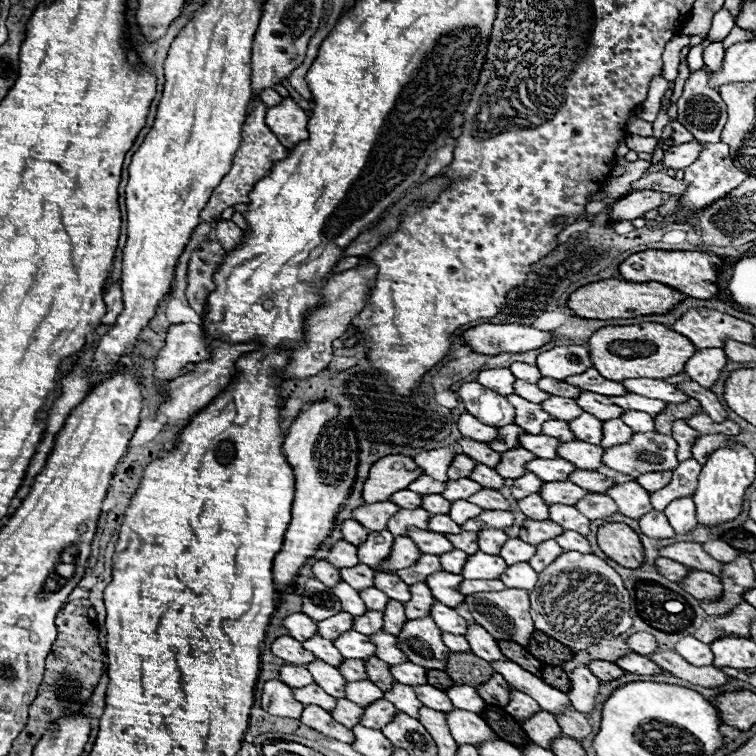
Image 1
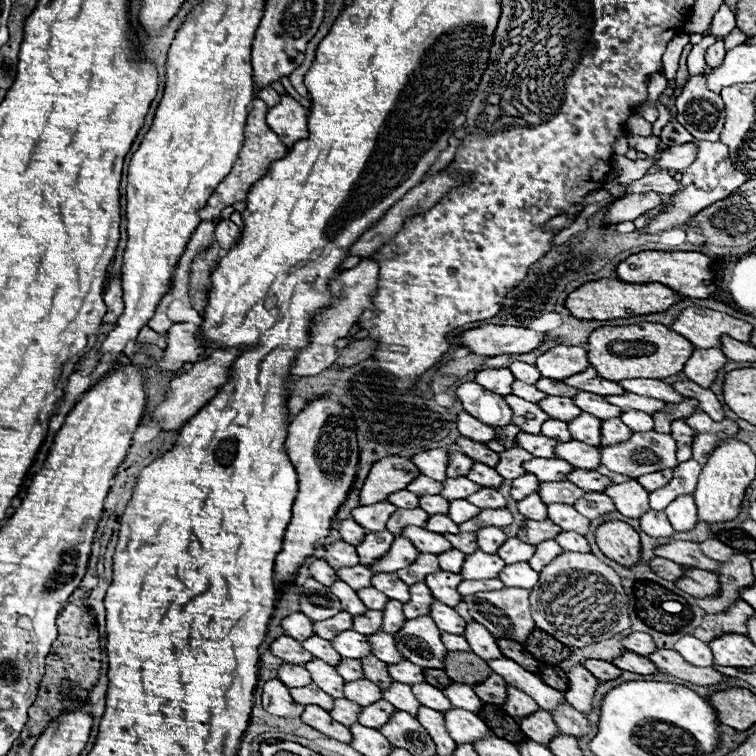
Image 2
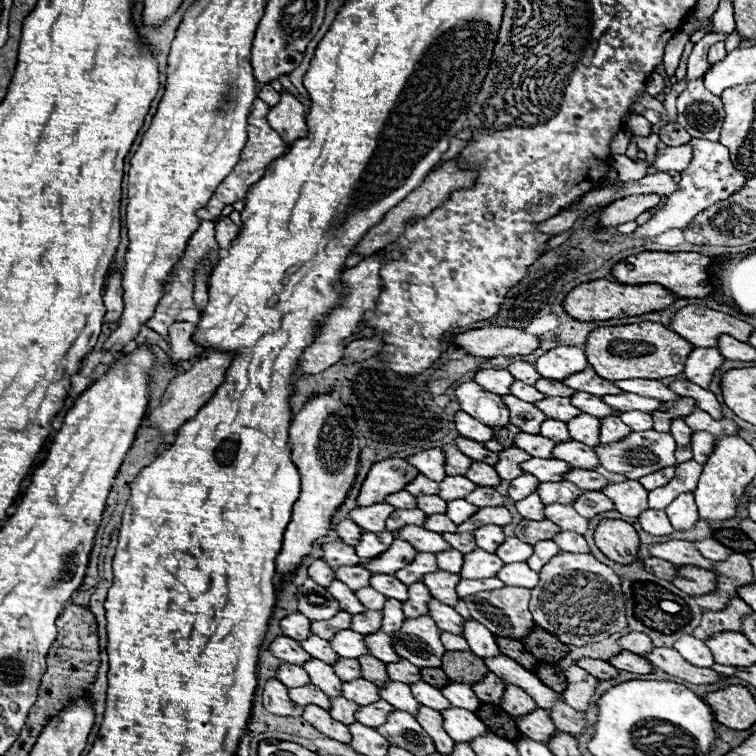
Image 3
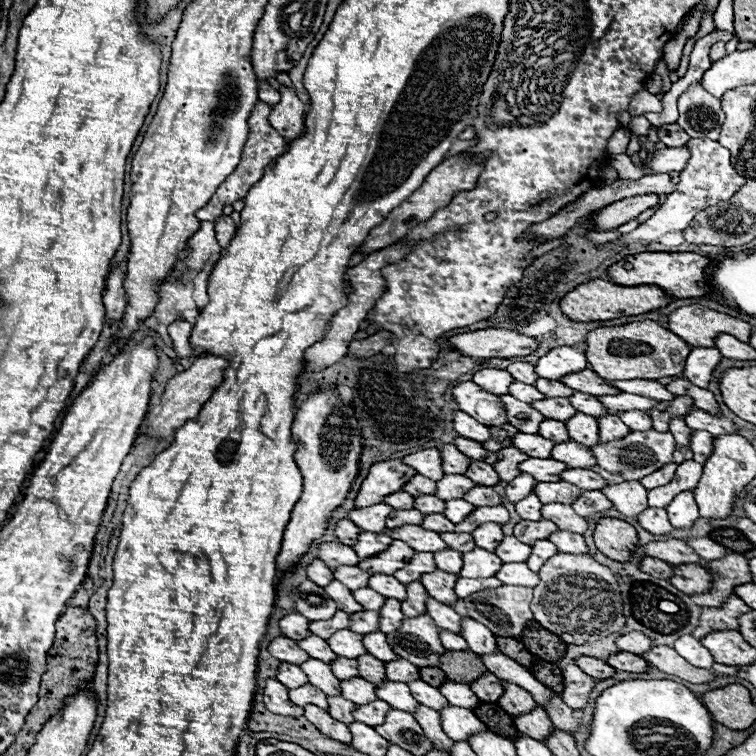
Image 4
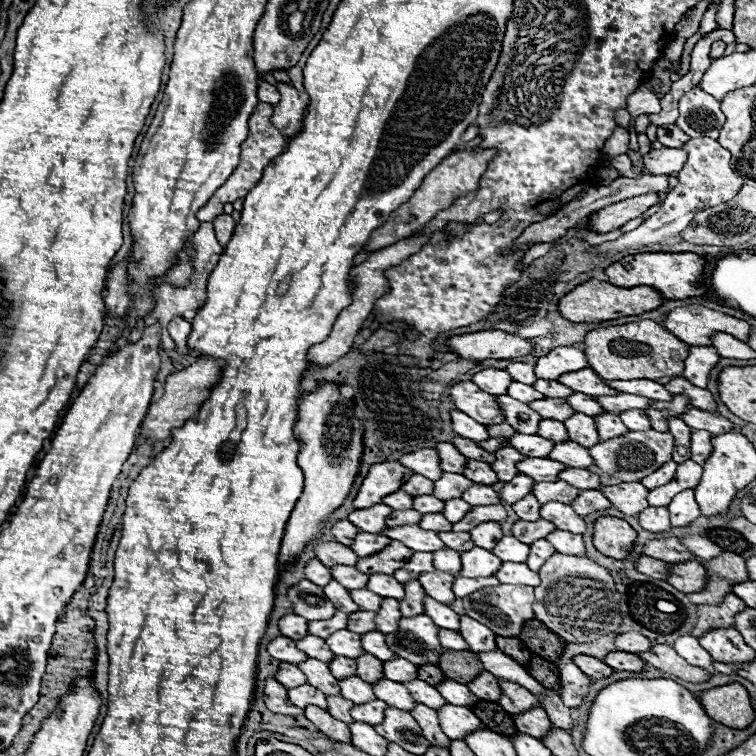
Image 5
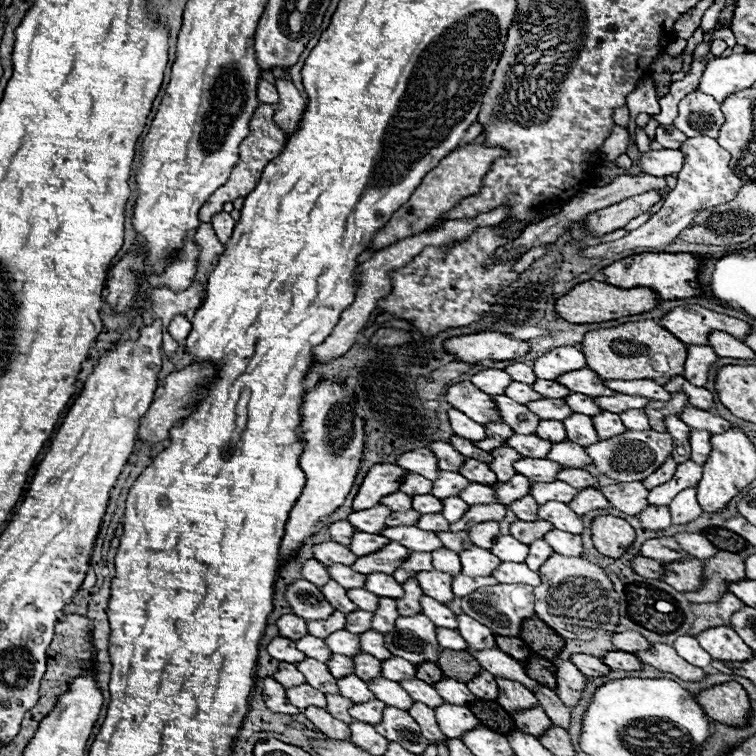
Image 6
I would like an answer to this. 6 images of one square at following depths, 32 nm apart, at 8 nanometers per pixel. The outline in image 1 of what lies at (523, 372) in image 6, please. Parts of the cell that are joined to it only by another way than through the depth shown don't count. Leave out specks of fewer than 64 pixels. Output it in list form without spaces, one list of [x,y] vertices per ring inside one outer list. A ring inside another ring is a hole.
[[[524,362],[510,364],[510,370],[518,380],[524,380],[524,382],[536,384],[542,378],[542,374],[540,374],[540,370],[536,366],[530,366],[530,364],[524,364]]]

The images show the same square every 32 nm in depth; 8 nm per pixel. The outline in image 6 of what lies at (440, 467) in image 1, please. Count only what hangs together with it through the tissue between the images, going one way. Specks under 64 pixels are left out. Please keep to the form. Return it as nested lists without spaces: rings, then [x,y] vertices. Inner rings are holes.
[[[416,448],[410,452],[404,452],[398,456],[396,464],[404,470],[410,470],[414,474],[426,476],[428,480],[436,478],[438,474],[438,464],[436,464],[436,456],[428,450],[428,448]]]

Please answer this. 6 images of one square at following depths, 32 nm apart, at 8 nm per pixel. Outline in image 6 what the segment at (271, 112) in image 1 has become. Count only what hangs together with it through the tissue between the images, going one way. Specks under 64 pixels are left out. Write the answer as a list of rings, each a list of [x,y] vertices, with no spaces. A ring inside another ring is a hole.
[[[286,72],[284,78],[276,80],[276,88],[280,94],[280,102],[276,108],[276,124],[286,132],[292,134],[298,130],[298,122],[306,110],[306,100],[300,96],[300,92],[294,88],[290,72]]]

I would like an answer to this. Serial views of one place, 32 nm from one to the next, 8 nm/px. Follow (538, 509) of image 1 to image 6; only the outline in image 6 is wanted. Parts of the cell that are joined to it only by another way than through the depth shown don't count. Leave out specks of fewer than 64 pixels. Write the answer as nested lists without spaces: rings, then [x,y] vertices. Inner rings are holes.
[[[530,494],[522,496],[516,502],[510,502],[510,510],[524,522],[534,522],[536,520],[536,506],[538,504],[536,504],[536,500]]]

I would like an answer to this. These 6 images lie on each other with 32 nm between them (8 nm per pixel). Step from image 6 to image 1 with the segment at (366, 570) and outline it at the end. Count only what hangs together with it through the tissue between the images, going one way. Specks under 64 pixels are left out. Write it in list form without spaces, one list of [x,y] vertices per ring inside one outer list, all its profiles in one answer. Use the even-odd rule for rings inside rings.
[[[396,536],[388,558],[380,564],[380,570],[396,572],[396,570],[412,566],[416,558],[420,558],[420,550],[416,550],[416,544],[406,536]]]

